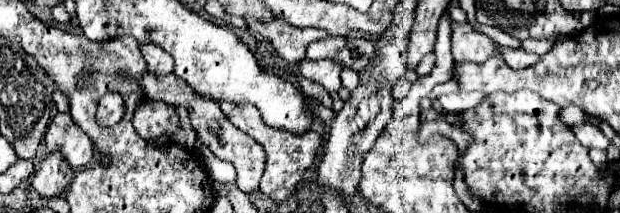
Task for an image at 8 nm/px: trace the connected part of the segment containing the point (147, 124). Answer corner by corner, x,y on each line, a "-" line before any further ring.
143,99
143,103
135,109
133,125
143,139
157,139
161,135
173,137
179,131
179,115
175,105

